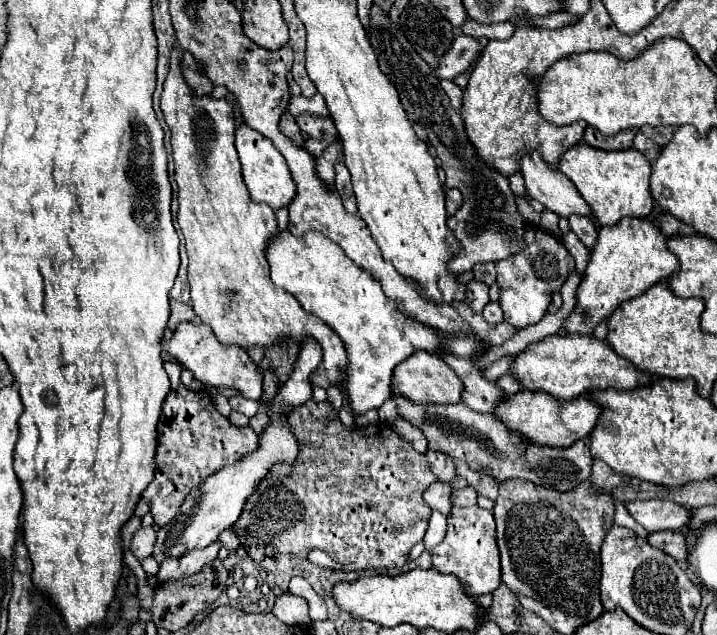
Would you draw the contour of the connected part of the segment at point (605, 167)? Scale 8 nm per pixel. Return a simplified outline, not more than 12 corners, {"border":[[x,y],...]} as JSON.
{"border":[[579,142],[561,170],[599,228],[651,216],[651,164]]}

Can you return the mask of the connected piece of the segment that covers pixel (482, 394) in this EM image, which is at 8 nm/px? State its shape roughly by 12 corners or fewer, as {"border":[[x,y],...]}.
{"border":[[473,360],[445,362],[463,382],[461,402],[491,414],[505,398],[495,382],[473,368]]}

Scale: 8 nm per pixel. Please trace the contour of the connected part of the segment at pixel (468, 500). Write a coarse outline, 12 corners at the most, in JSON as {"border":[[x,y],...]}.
{"border":[[455,488],[451,492],[453,506],[475,506],[473,488]]}

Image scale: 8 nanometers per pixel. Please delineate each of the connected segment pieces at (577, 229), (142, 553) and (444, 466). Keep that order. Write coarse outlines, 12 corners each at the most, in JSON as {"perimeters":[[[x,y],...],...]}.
{"perimeters":[[[569,216],[571,232],[587,248],[597,240],[597,226],[591,218]],[[139,528],[131,542],[135,558],[151,556],[155,544],[153,528]],[[427,450],[429,468],[441,482],[453,480],[451,456]]]}

